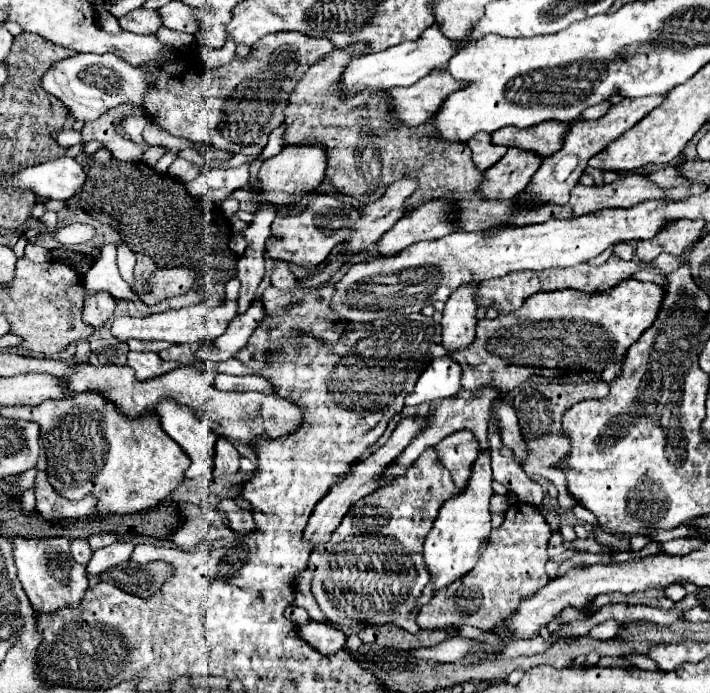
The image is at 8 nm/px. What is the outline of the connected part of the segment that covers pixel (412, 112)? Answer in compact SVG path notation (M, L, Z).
M434 70L408 88L392 88L392 120L396 124L420 126L434 116L448 94L464 88L460 80L452 78L448 70Z

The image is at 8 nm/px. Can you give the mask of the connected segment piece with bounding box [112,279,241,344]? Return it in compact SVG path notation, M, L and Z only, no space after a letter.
M231 279L225 285L227 298L220 306L186 306L180 310L166 310L160 314L150 314L146 318L132 318L132 316L118 316L114 318L112 324L112 334L126 342L130 338L138 340L166 340L170 344L180 344L180 342L210 342L216 340L220 334L224 334L226 326L237 316L236 300L239 295L241 284L238 279Z

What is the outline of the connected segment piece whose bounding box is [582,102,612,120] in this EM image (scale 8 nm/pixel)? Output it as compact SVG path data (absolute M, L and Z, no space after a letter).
M600 102L600 104L596 104L596 106L590 106L590 108L586 108L586 110L582 112L582 118L594 118L594 120L596 120L596 118L604 116L610 106L612 106L610 102Z

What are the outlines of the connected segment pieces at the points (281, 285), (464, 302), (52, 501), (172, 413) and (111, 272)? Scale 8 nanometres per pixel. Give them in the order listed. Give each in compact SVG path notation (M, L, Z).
M274 262L274 270L272 270L272 286L286 292L290 288L296 286L296 278L294 274L288 270L288 264L284 262Z
M476 284L458 288L446 302L444 314L442 314L442 346L448 352L462 350L472 344L474 340L474 328L476 328L476 302L474 292Z
M40 454L40 460L36 464L36 479L34 482L34 490L36 490L36 512L46 518L46 520L64 520L64 518L84 518L84 516L90 516L94 514L94 506L96 506L96 500L94 496L86 496L84 500L80 502L68 502L66 498L62 498L60 494L56 494L56 490L50 486L50 482L46 480L46 460L42 460L42 454Z
M164 400L158 408L162 430L180 444L191 459L190 468L184 472L186 478L210 478L214 472L214 456L218 436L204 424L196 420L196 414L190 408L178 408L172 400Z
M106 244L102 248L102 256L84 274L82 282L84 282L82 284L84 286L84 298L98 294L98 292L108 292L116 298L130 298L130 288L120 278L120 272L116 266L116 246L114 244Z

